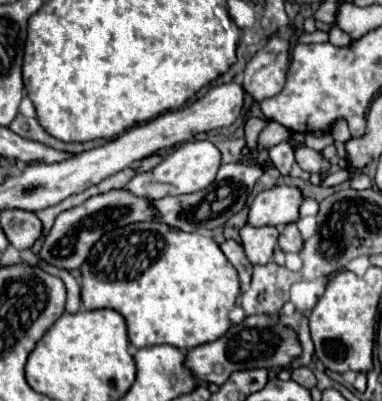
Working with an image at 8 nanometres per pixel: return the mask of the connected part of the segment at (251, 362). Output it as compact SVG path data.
M248 316L242 324L232 326L222 338L196 346L184 354L184 366L192 370L192 374L204 382L224 384L228 376L236 370L246 368L272 368L272 366L288 366L294 358L302 354L302 346L296 340L298 336L286 324L272 316Z

